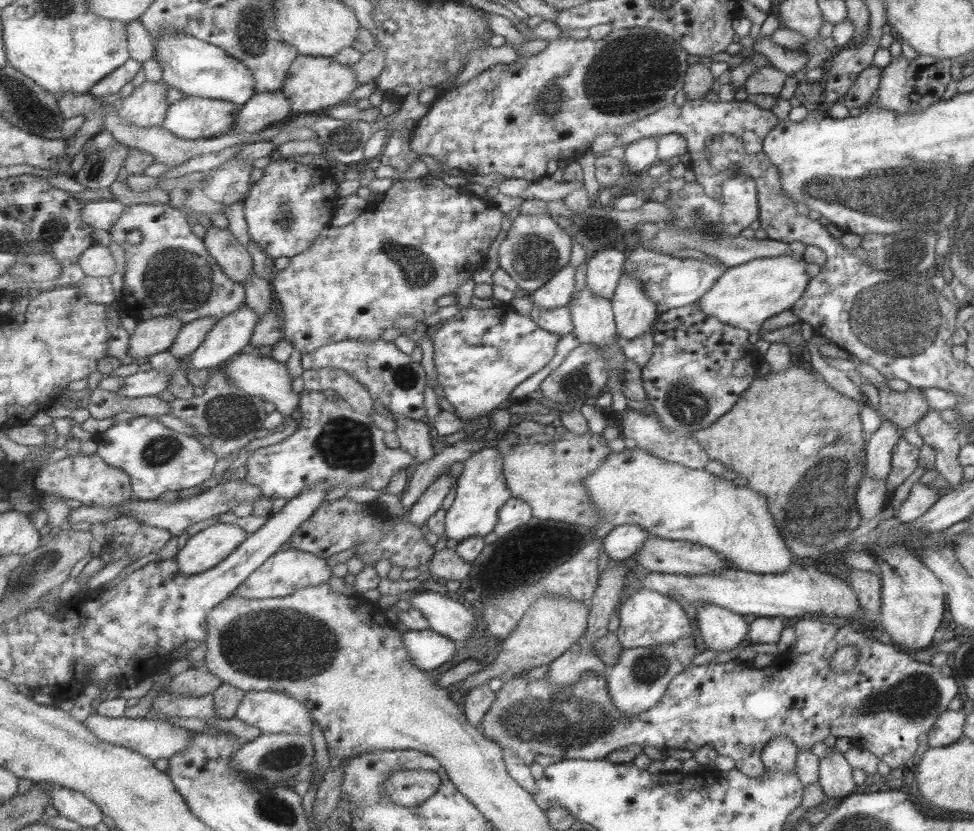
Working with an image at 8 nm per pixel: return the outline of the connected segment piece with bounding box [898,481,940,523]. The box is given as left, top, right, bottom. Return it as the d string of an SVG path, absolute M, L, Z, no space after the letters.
M916 481L908 498L898 510L898 520L902 523L907 523L916 518L920 518L922 514L928 512L930 507L939 500L938 489L936 487L929 487Z

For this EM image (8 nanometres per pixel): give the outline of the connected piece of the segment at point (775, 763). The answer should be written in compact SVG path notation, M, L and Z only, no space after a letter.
M788 736L772 738L771 742L761 751L764 768L776 772L795 772L797 767L798 748Z

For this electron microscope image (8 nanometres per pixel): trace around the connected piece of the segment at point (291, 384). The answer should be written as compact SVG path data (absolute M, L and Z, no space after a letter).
M240 354L232 362L228 363L228 376L230 380L244 389L253 397L263 398L272 402L284 415L290 419L296 410L302 406L302 393L298 394L295 388L295 378L290 374L287 364L278 362L272 356L256 356L256 354Z

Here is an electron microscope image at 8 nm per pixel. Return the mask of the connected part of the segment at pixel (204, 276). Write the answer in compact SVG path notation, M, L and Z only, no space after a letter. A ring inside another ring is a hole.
M139 203L136 205L128 205L127 213L124 214L121 221L116 224L116 227L111 231L111 234L113 235L113 240L123 248L127 258L125 287L121 297L123 298L123 301L126 303L127 314L131 315L134 319L136 319L138 323L141 321L150 320L152 318L164 316L176 316L176 318L184 320L184 322L186 322L186 325L190 322L198 320L198 318L206 318L212 316L214 316L214 318L218 318L218 320L221 321L223 318L226 318L227 316L230 316L230 314L240 310L240 306L244 306L247 304L247 287L245 285L242 285L241 283L235 282L235 280L227 274L225 269L219 264L219 260L211 254L211 251L208 249L205 240L200 238L200 236L198 236L198 234L194 232L193 224L189 216L186 215L182 210L177 210L171 203ZM134 230L141 231L144 237L144 240L142 240L142 242L140 242L138 245L130 244L130 242L128 242L128 234L130 234L130 232Z

